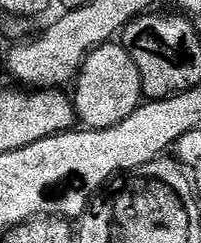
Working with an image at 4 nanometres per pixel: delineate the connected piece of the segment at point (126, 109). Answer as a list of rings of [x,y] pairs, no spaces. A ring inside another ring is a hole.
[[[109,42],[89,52],[84,57],[74,87],[74,112],[85,129],[118,126],[130,118],[145,99],[138,66],[134,66],[134,58],[130,58],[128,49],[120,42]]]

